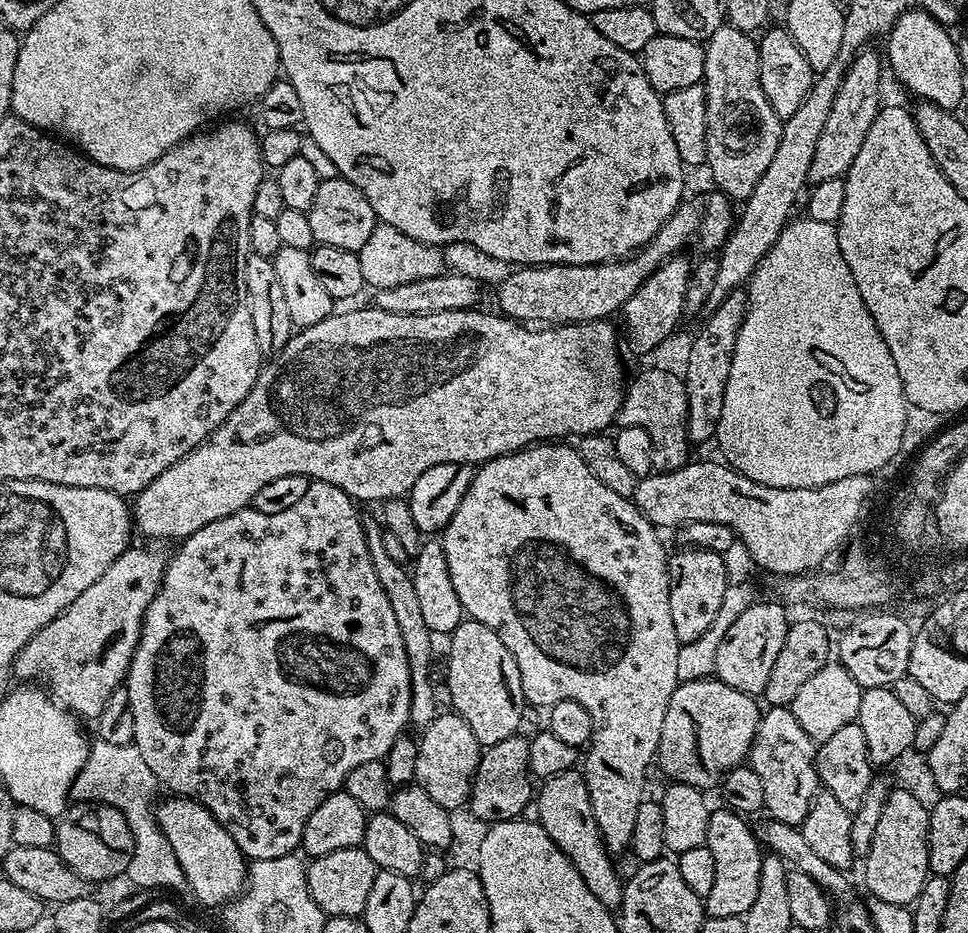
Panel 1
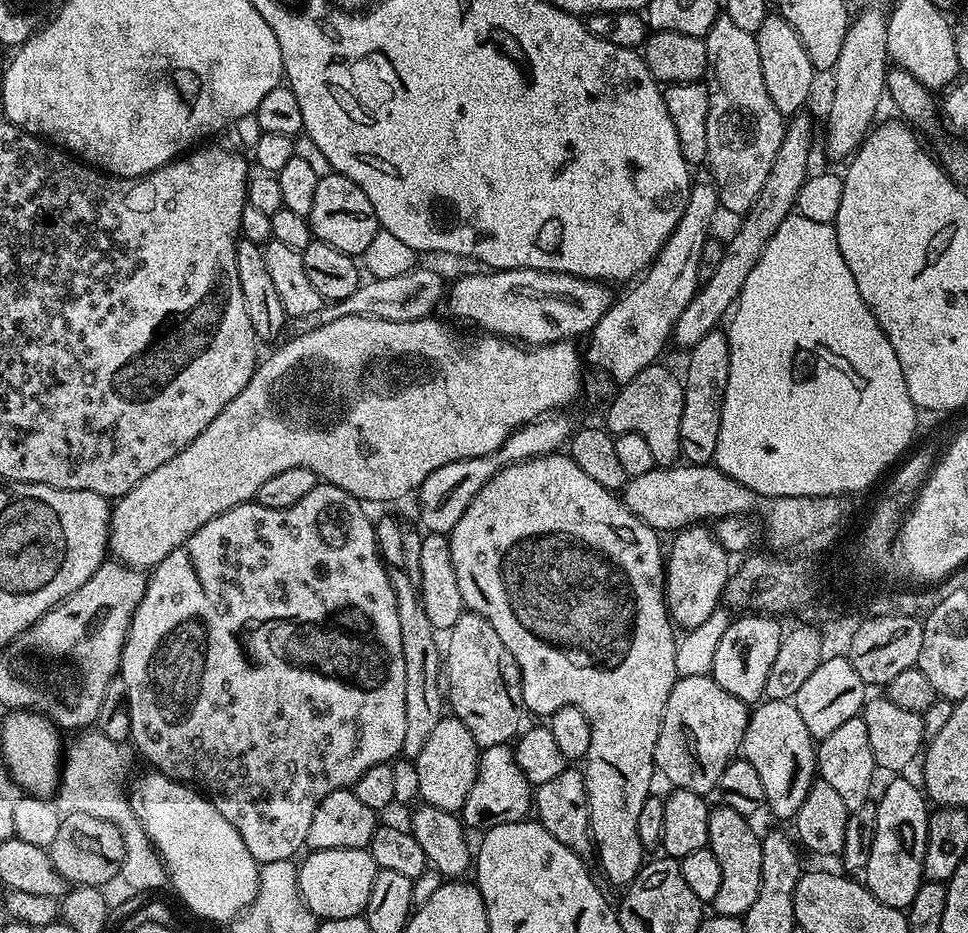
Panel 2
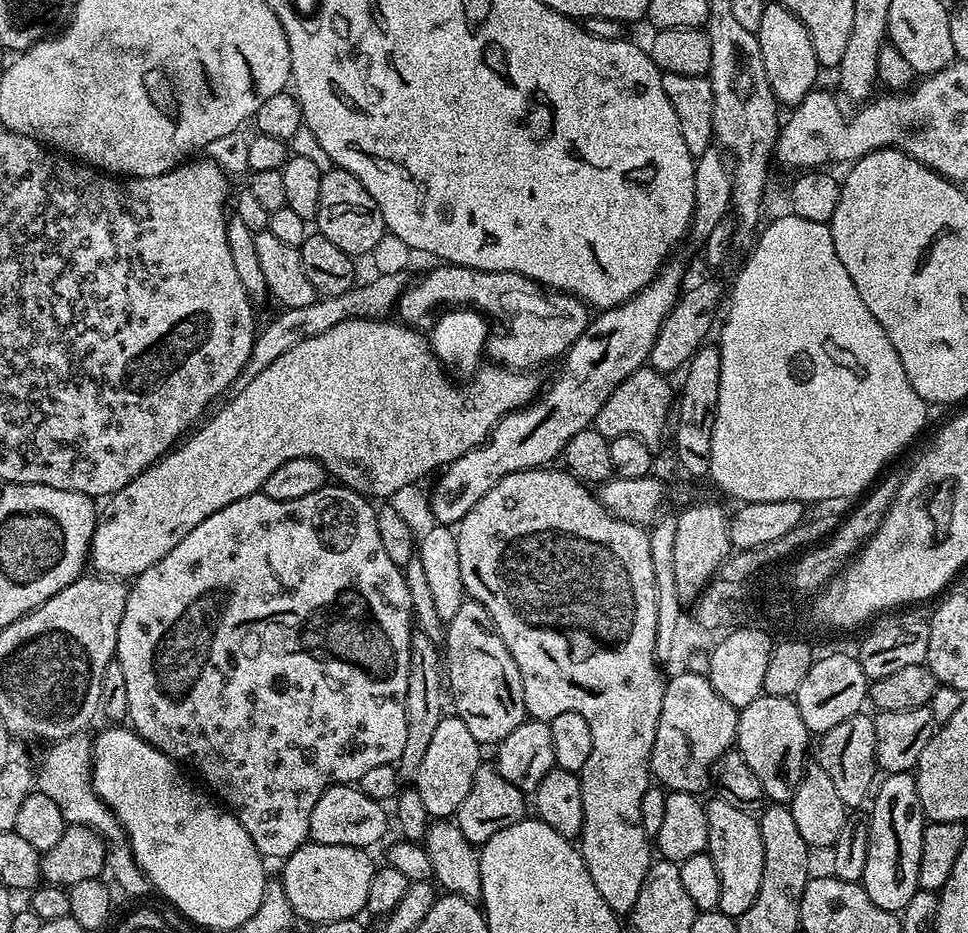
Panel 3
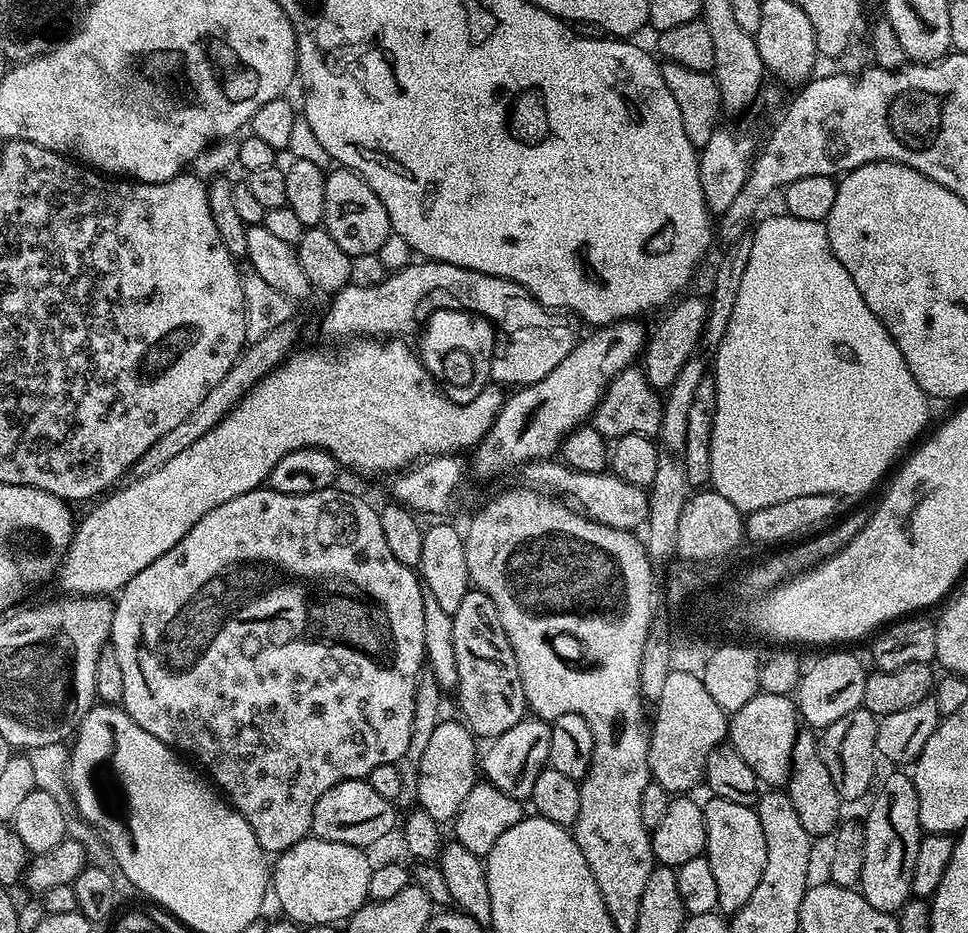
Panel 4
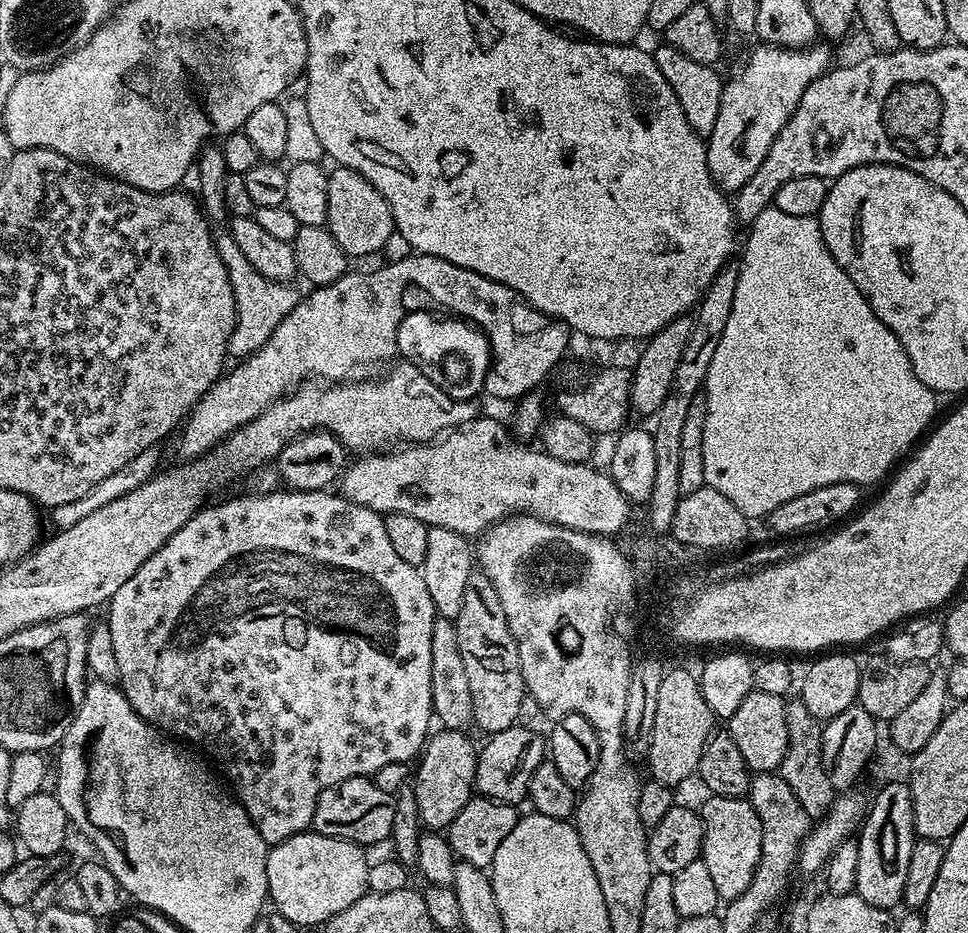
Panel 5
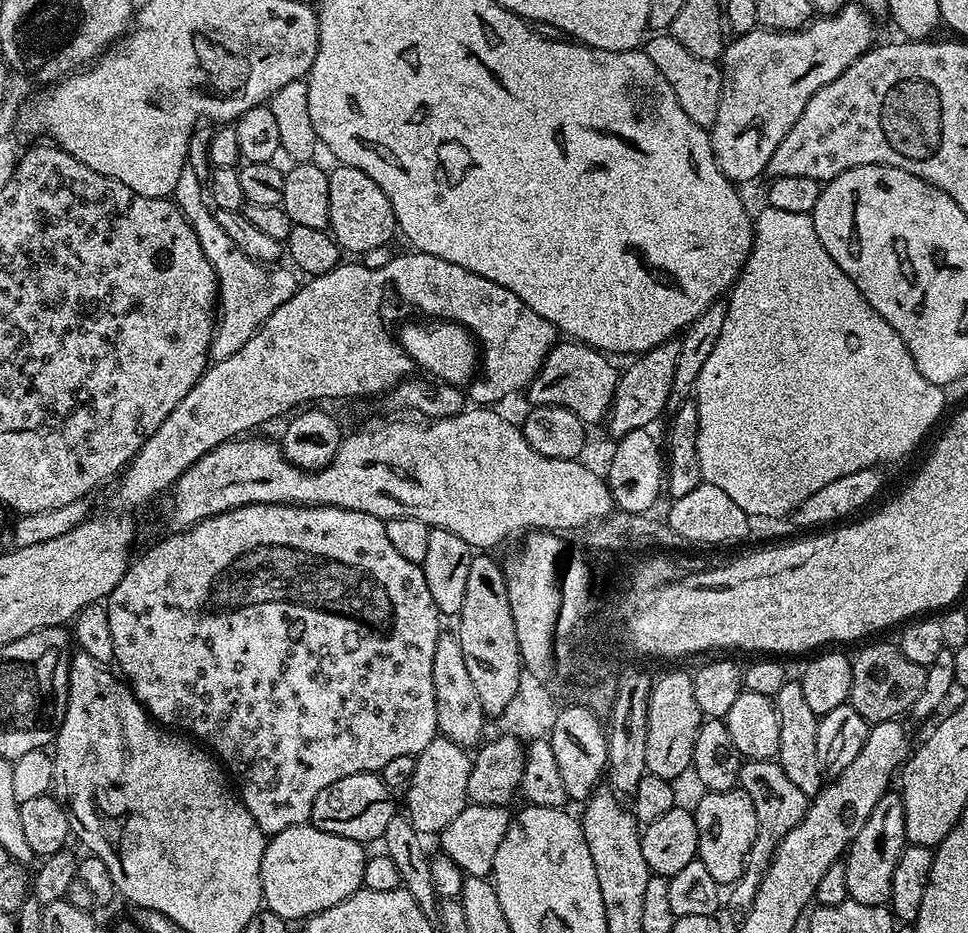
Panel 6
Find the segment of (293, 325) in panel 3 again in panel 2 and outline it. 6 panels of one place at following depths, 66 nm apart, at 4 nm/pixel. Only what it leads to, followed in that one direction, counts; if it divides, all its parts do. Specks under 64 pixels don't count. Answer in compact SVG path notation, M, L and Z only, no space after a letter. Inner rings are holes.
M416 266L406 273L392 278L372 278L363 281L349 298L333 301L325 305L319 312L321 323L326 323L348 316L368 316L382 318L386 321L416 321L427 319L436 306L443 303L446 296L446 280L436 272Z

